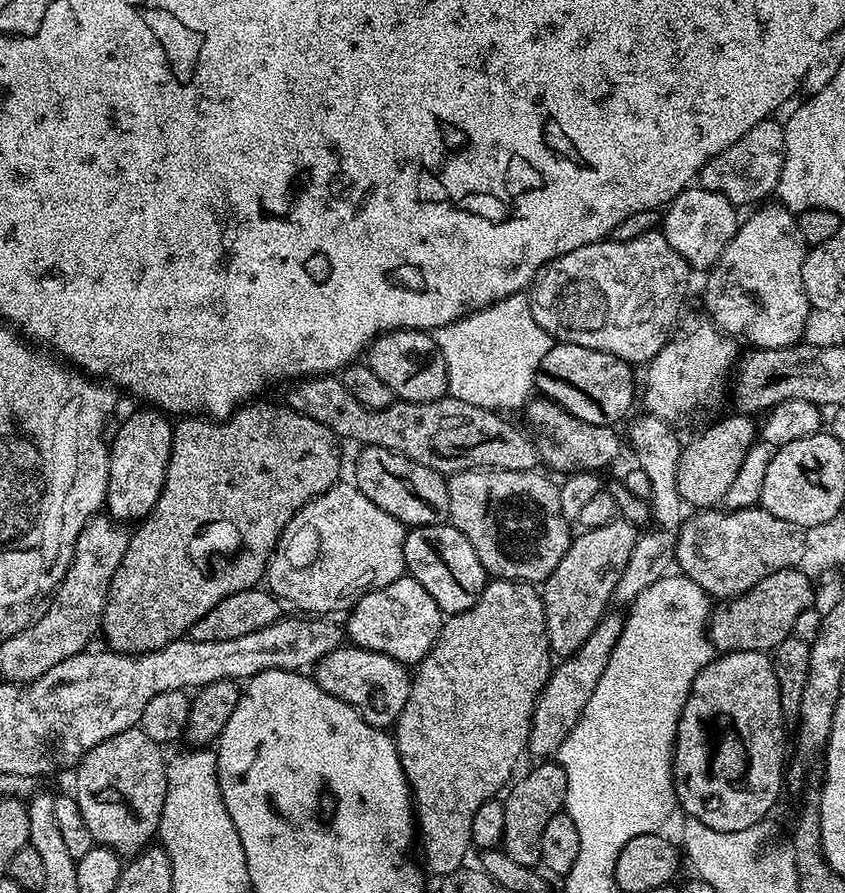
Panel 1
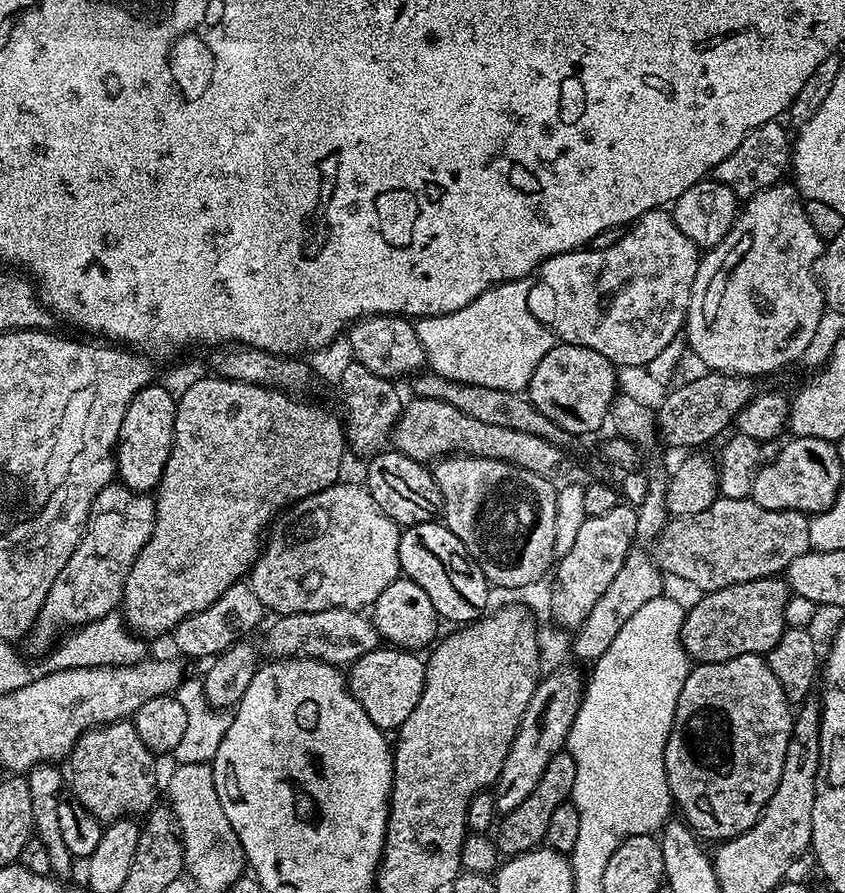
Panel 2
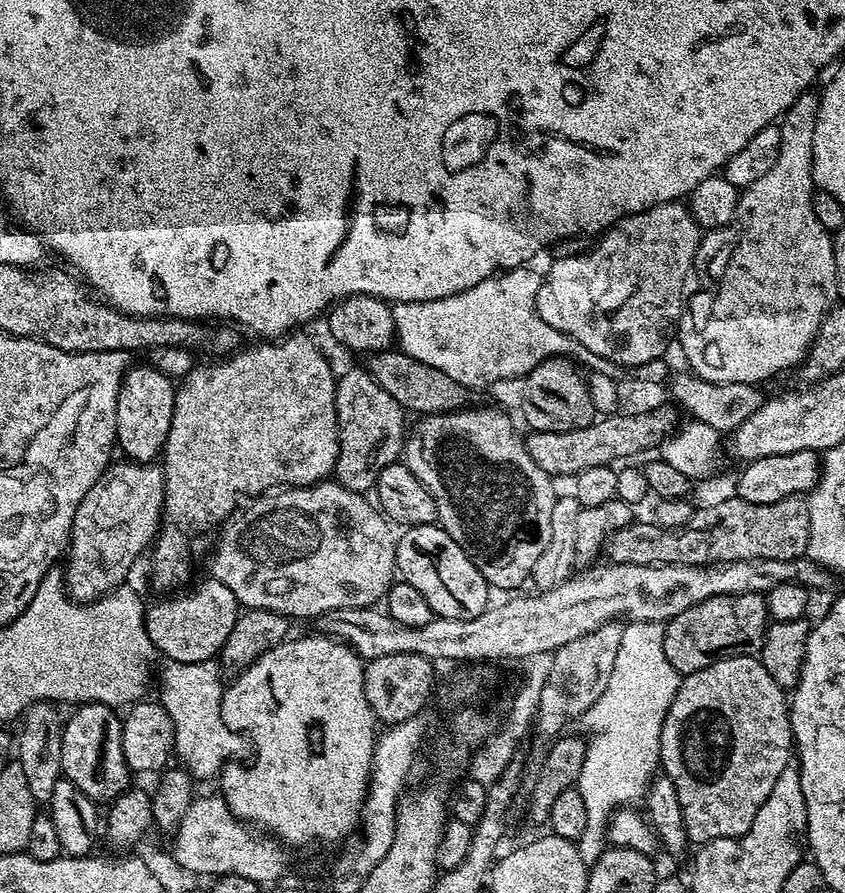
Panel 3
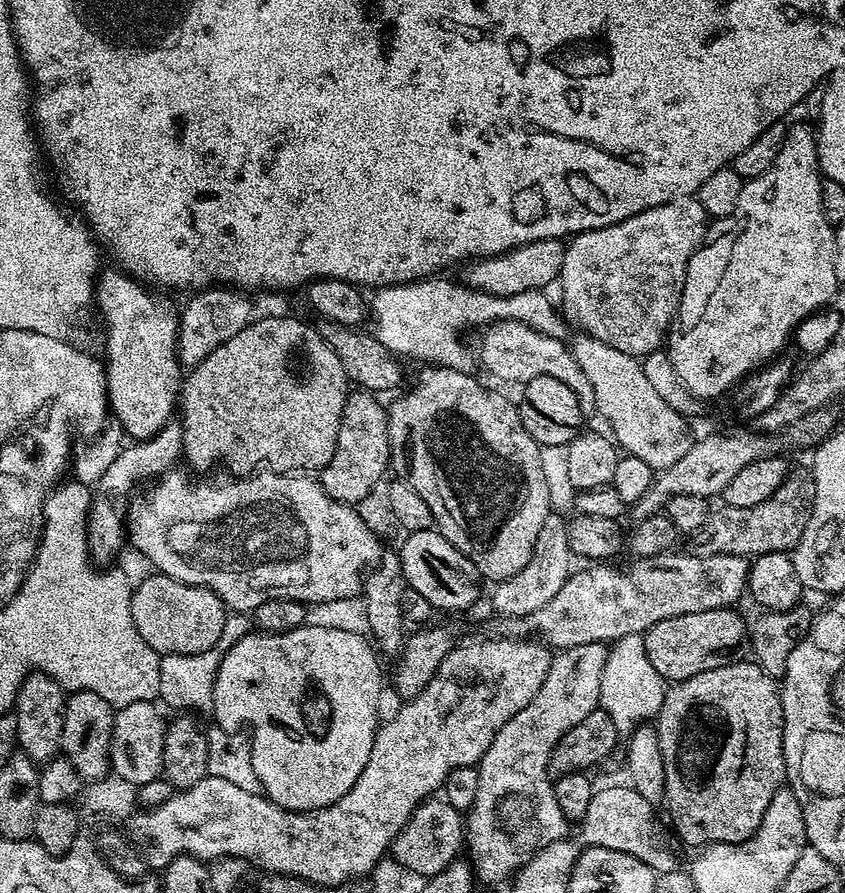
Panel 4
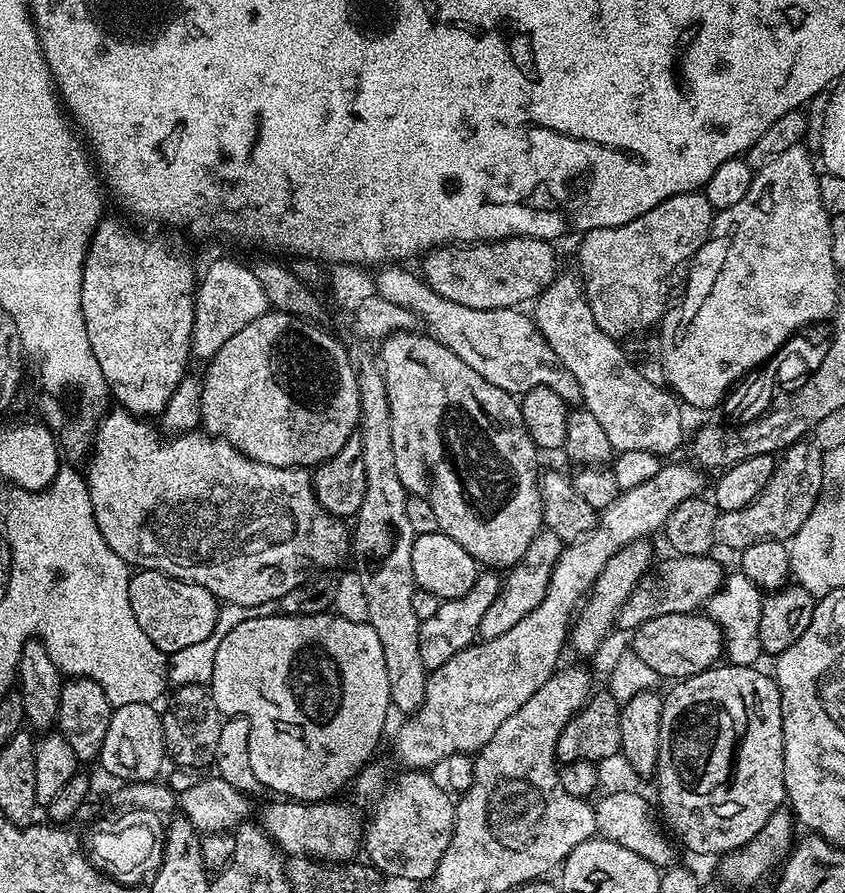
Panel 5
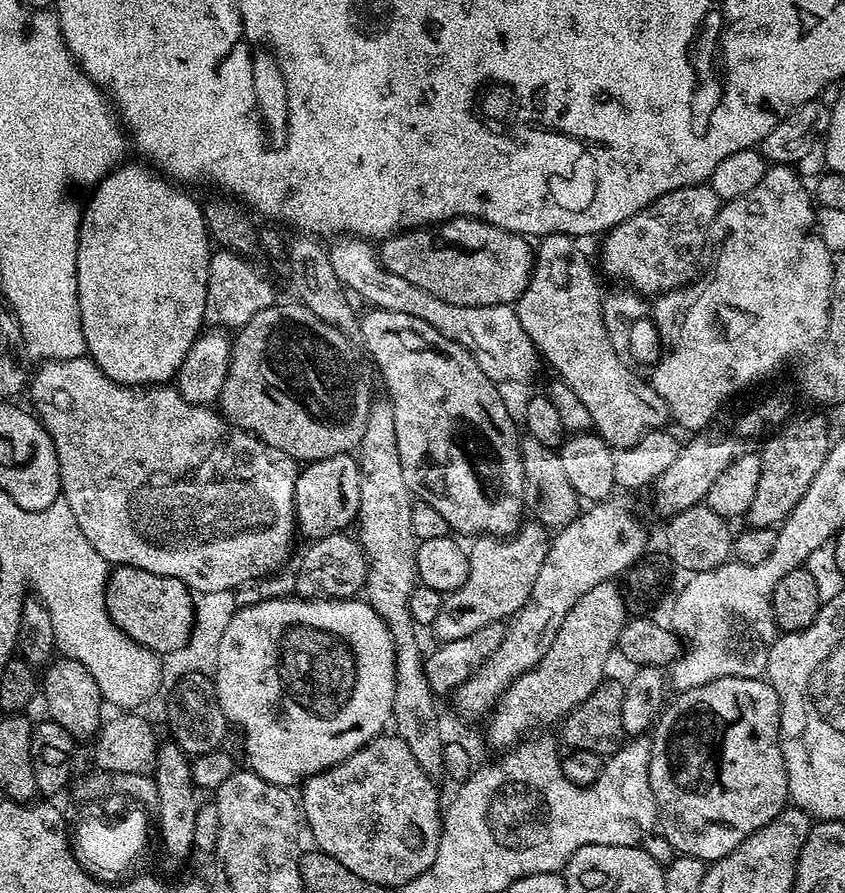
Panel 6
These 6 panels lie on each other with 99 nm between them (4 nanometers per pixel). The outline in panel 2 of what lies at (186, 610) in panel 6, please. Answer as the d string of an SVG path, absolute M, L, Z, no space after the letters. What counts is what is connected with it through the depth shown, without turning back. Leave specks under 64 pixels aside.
M241 582L230 586L230 590L226 590L226 594L222 594L222 598L218 598L218 602L206 606L206 610L198 610L198 614L194 614L190 618L182 618L182 622L178 622L178 626L172 629L170 639L176 643L177 650L181 652L177 653L181 657L208 656L207 658L215 658L225 652L231 644L252 634L248 632L254 631L260 623L263 625L264 616L266 617L266 610L262 606L262 602L258 602L258 596L254 594L252 585Z

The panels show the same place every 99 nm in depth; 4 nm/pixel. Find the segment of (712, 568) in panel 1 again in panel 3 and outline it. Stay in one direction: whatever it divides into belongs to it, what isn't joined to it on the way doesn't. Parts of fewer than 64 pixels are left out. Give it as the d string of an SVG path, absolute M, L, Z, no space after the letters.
M804 496L782 498L769 504L755 504L739 498L720 500L709 508L697 507L690 522L681 528L661 528L655 522L633 522L608 533L602 552L611 563L637 564L721 564L754 558L798 560L805 555L810 541L810 510Z

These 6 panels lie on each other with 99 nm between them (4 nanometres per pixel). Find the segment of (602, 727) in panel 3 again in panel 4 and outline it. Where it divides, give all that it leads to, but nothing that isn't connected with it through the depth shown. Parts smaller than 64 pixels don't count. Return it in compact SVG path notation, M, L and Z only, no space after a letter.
M643 635L627 636L608 648L606 666L602 670L599 707L607 710L610 718L614 718L614 726L619 732L631 733L637 727L636 720L648 722L659 716L665 691L664 677L654 670L654 666L650 666L650 658L646 656Z

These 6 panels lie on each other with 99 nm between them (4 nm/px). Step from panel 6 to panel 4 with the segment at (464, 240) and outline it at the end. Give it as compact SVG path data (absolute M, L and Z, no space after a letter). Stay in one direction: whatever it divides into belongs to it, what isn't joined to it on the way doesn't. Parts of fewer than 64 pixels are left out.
M563 239L559 240L535 240L529 244L523 244L509 252L502 252L499 256L486 256L476 258L467 265L464 272L463 283L469 289L490 296L517 296L526 290L535 288L544 290L557 283L566 244Z

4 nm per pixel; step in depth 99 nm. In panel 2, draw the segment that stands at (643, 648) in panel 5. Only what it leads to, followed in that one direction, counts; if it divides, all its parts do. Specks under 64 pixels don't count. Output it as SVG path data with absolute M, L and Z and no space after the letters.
M780 578L738 582L722 590L703 593L699 597L701 600L684 612L680 641L689 661L713 664L738 658L742 654L766 654L784 633L784 615L789 595L787 583Z

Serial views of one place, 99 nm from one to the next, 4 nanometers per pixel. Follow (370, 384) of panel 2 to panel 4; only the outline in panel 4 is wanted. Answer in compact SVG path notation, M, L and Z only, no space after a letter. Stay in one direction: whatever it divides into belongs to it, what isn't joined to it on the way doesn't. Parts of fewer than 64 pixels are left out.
M356 390L349 395L342 410L342 422L338 426L338 442L334 446L334 458L318 473L320 485L330 498L343 504L360 506L360 503L376 488L376 483L390 468L392 443L388 433L388 408L380 405L369 391Z

